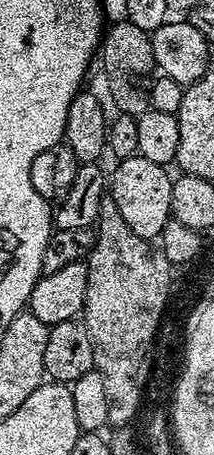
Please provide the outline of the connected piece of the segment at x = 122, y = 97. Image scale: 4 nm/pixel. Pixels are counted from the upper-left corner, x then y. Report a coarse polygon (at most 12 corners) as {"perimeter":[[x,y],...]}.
{"perimeter":[[125,18],[101,41],[118,111],[151,108],[151,33]]}

